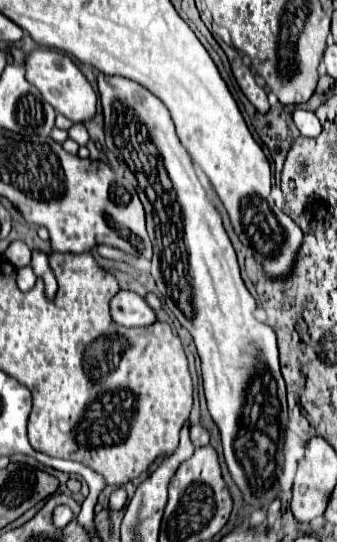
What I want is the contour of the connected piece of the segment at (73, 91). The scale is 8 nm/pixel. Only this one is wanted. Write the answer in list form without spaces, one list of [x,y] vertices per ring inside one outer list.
[[[40,48],[32,54],[28,54],[26,56],[26,80],[32,82],[42,92],[44,100],[50,102],[58,114],[66,116],[74,124],[78,124],[78,122],[82,124],[82,122],[88,122],[94,118],[94,114],[96,114],[96,92],[90,86],[90,82],[86,80],[86,76],[78,70],[78,66],[64,52]]]

